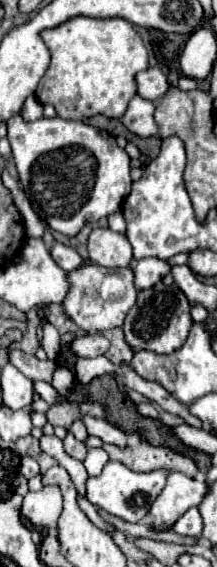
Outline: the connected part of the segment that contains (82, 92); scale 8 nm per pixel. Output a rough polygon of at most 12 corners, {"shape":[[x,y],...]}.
{"shape":[[129,21],[43,29],[35,91],[61,119],[123,117],[149,67]]}

